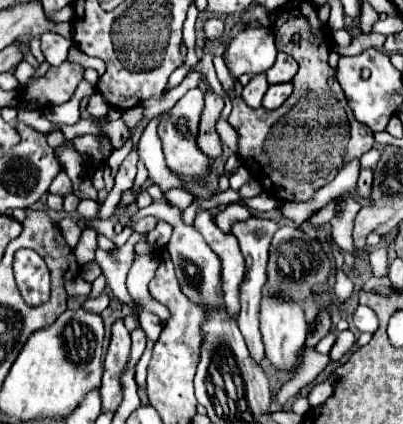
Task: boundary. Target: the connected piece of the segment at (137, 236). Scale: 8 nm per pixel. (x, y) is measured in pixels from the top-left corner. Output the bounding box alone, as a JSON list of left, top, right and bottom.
[96,232,147,322]

